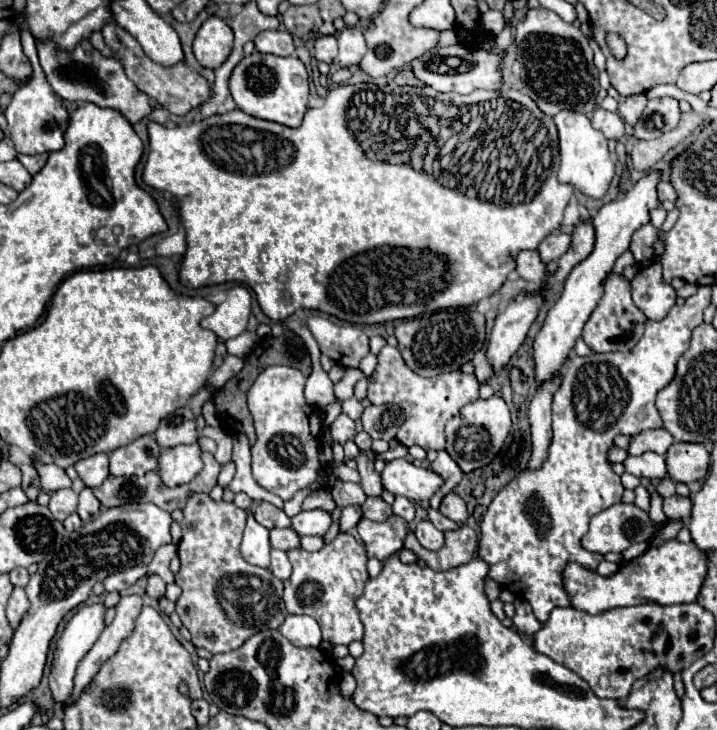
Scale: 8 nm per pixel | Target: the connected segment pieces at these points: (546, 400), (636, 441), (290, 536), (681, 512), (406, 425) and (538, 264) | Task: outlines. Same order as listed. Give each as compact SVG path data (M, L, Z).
M561 374L555 376L555 380L547 380L547 384L539 384L531 400L529 420L531 420L533 452L527 468L539 468L547 456L547 448L551 442L551 400L559 390L559 384L561 384Z
M663 428L645 430L645 432L639 432L637 436L633 436L631 446L629 446L627 452L631 456L641 456L643 452L665 454L671 444L673 444L673 436L667 430L663 430Z
M273 528L271 530L271 546L277 550L291 550L291 548L299 548L299 536L293 528Z
M671 496L663 500L663 512L667 514L667 518L683 518L685 522L689 522L691 518L691 500L683 498L683 496Z
M383 346L377 354L377 360L377 368L369 376L367 398L371 400L371 404L399 404L399 408L403 408L403 424L395 438L405 446L417 444L423 450L443 450L443 428L447 420L459 414L463 406L479 398L479 384L475 376L457 370L433 378L421 378L405 366L399 350L393 346Z
M539 250L519 252L519 256L517 256L517 272L521 274L521 278L525 278L525 280L539 286L543 282L545 268L547 268L547 264L543 264L543 260L539 256Z

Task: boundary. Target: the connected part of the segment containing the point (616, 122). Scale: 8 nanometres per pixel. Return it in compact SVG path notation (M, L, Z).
M597 108L597 110L593 112L591 124L593 124L595 130L603 132L609 140L619 140L619 138L623 136L623 132L625 132L623 120L621 120L617 114L607 112L607 110L603 110L603 108Z

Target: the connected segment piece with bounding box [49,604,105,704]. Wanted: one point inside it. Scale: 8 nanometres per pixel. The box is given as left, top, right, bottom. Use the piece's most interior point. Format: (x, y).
(84, 628)

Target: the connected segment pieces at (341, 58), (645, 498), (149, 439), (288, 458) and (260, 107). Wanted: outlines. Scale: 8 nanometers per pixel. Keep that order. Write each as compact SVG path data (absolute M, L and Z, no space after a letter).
M347 26L339 32L337 36L339 42L339 54L337 54L337 64L347 68L347 66L357 66L361 58L367 52L367 44L363 38L361 28L357 26Z
M637 486L637 488L635 488L635 504L637 504L639 508L643 508L643 512L647 512L647 510L649 510L651 494L647 492L647 488L645 488L645 486Z
M153 434L141 436L127 446L121 446L109 454L109 472L113 476L133 476L137 468L155 470L159 458L159 444Z
M269 366L265 368L251 390L247 392L247 404L255 420L257 440L251 446L253 476L269 492L283 500L289 500L297 490L309 486L319 478L317 460L317 438L311 432L313 408L303 398L305 376L291 366Z
M255 50L235 66L229 80L229 90L237 108L245 114L297 128L307 110L309 74L297 56L281 58Z

